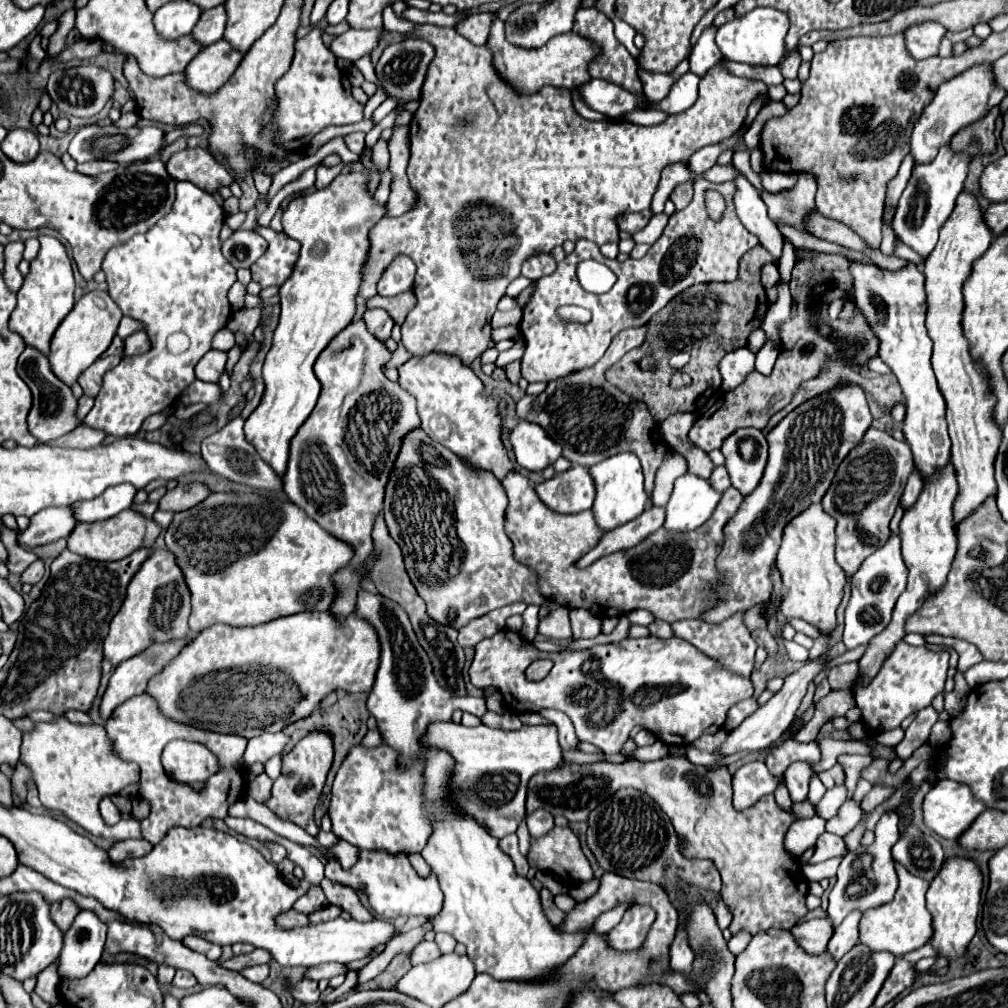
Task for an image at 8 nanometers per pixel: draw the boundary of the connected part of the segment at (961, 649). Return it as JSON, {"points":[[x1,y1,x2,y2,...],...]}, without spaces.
{"points":[[966,641,964,645,956,645,956,653,960,655,958,671,964,671,964,669,968,669,970,665,976,665,976,663,982,661,982,653,980,653,974,645,970,645,968,641]]}

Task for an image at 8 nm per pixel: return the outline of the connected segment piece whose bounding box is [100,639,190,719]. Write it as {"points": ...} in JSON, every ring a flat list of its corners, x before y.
{"points":[[190,639,182,641,170,641,170,643,154,643,144,653,128,659,126,663,120,663,116,671,112,673,106,693,100,701,100,717,108,719,112,711,124,703,126,699,140,695,146,691,148,679,158,673,170,659,178,655,178,651,188,643]]}

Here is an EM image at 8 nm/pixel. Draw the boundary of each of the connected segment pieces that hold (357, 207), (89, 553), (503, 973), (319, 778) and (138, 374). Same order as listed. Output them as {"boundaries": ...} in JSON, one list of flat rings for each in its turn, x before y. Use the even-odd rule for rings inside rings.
{"boundaries":[[[348,173,338,175,328,187,314,191,312,195,292,199,282,215,282,227,284,233,292,239,298,239,302,243,300,259,296,261,294,273,286,279,286,283,280,287,280,323,272,337,272,349,266,355,262,377,266,383,264,395,260,405,252,411,252,415,246,419,244,433,246,439,258,449,260,457,278,473,284,475,286,463,288,463,288,451,290,451,290,439,296,435,304,419,312,413,316,399,320,395,320,381,316,381,314,375,314,363,328,347,330,339,336,337,346,325,352,321,356,311,356,293,360,285,360,271,366,261,368,253,368,231,372,225,386,213,384,207,378,207,372,195,366,193,366,177,362,173]],[[124,509,120,515,114,515,112,519,106,519,106,521,78,523,68,537,68,549,94,561,118,561,128,557,140,547,150,549,158,533,160,533,160,525,156,525,154,519,146,519,132,509]],[[360,589,354,613,362,617,364,621,368,621,376,629,378,639,380,639,380,665,378,665,374,687,366,699,366,707,376,717,378,731,384,743,398,753,398,763,406,767,412,763,424,765,424,809,428,811,428,817,432,823,432,835,422,851,422,857,430,865,432,873,438,875,438,881,444,893,444,907,434,919,434,931,450,933,458,943,464,943,468,949,468,959,472,959,478,973,488,973,494,979,502,979,502,981,510,981,510,979,532,981,532,979,548,975,558,965,562,965,568,957,572,957,572,953,576,953,584,937,580,933,568,935,568,933,554,931,552,923,546,919,546,915,540,909,538,891,528,883,526,877,516,875,512,859,508,859,508,855,500,851,500,839,492,837,488,829,484,829,484,825,480,825,470,813,462,813,462,809,452,799,450,781,452,781,452,771,456,765,452,755,444,749,422,743,428,731,428,725,434,721,452,721,452,713,456,709,482,718,487,712,485,698,452,695,436,683,432,675,430,659,426,651,420,647,416,633,410,625,410,619,408,615,404,615,404,609,398,603,392,603,386,597,376,597,374,593]],[[328,729,310,731,304,739,296,743,296,747,282,757,282,773,274,781,272,797,266,801,266,805,286,821,296,823,310,835,318,833,318,827,314,823,314,807,318,803,318,797,322,793,322,787,326,783,326,775,334,761,334,735],[318,791,318,793,316,793]],[[178,181,172,211,162,217,148,233,134,235,128,243,112,247,108,251,102,263,108,283,108,295,116,301,124,315,130,315,144,323,144,331,152,341,152,349,144,355,122,357,120,365,104,375,104,385,96,397,96,403,92,411,84,417,86,425,102,429,114,437,134,435,146,417,160,413,166,407,172,407,182,389,196,379,196,363,212,349,214,333,226,327,232,315,226,293,236,281,236,269,220,253,218,233,222,229,222,221,224,211,210,193,202,191,194,183],[174,333,178,333,178,347,172,341]]]}

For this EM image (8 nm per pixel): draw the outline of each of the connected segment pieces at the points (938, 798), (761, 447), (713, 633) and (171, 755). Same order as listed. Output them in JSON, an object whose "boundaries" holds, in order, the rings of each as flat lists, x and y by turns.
{"boundaries":[[[942,779,922,801,922,819,928,829,944,839,958,839,984,811,984,803,972,799,966,785]],[[754,427,738,429,722,443,722,453,732,487,748,495,758,485,766,465,768,445,764,433]],[[736,613,736,615,732,615,732,619,726,619,718,625,710,625,700,619,686,619,671,624,671,627,676,637,688,637,690,643,694,643,700,651,704,651,710,659,718,661,722,667,726,667,742,677,750,677,752,665,754,665,754,653,756,653,758,645,752,639,750,631,744,627,742,613]],[[170,741,162,753,166,773,182,783,208,779,214,771,214,755,200,743]]]}

